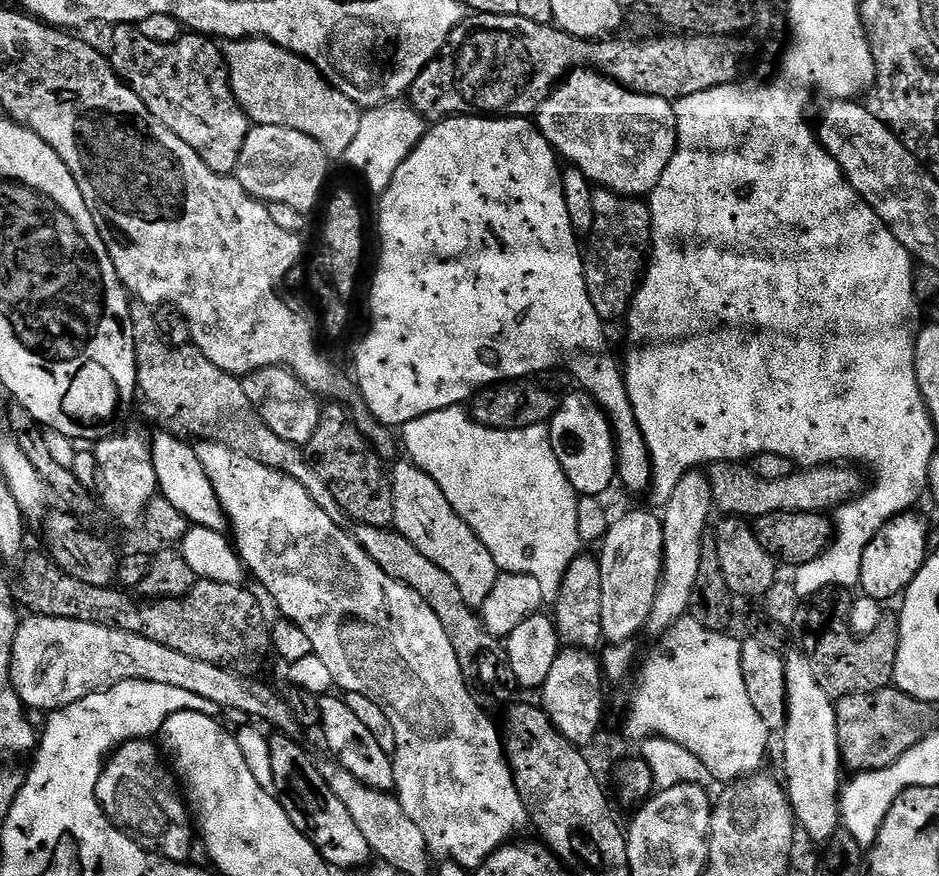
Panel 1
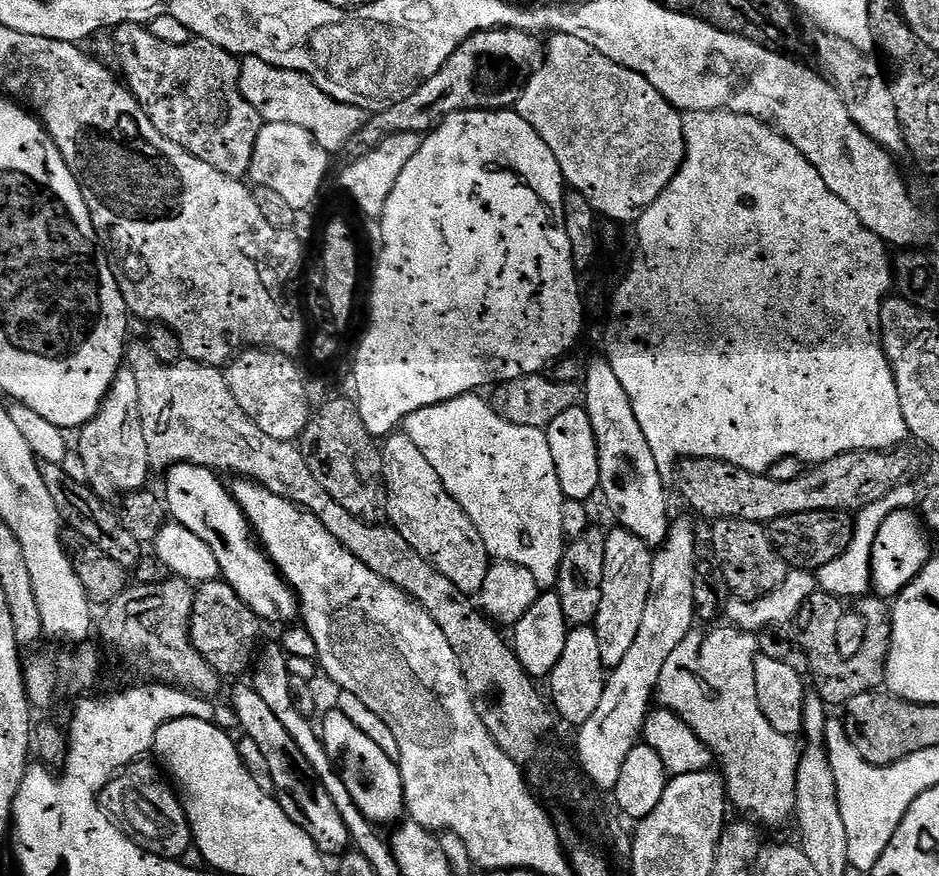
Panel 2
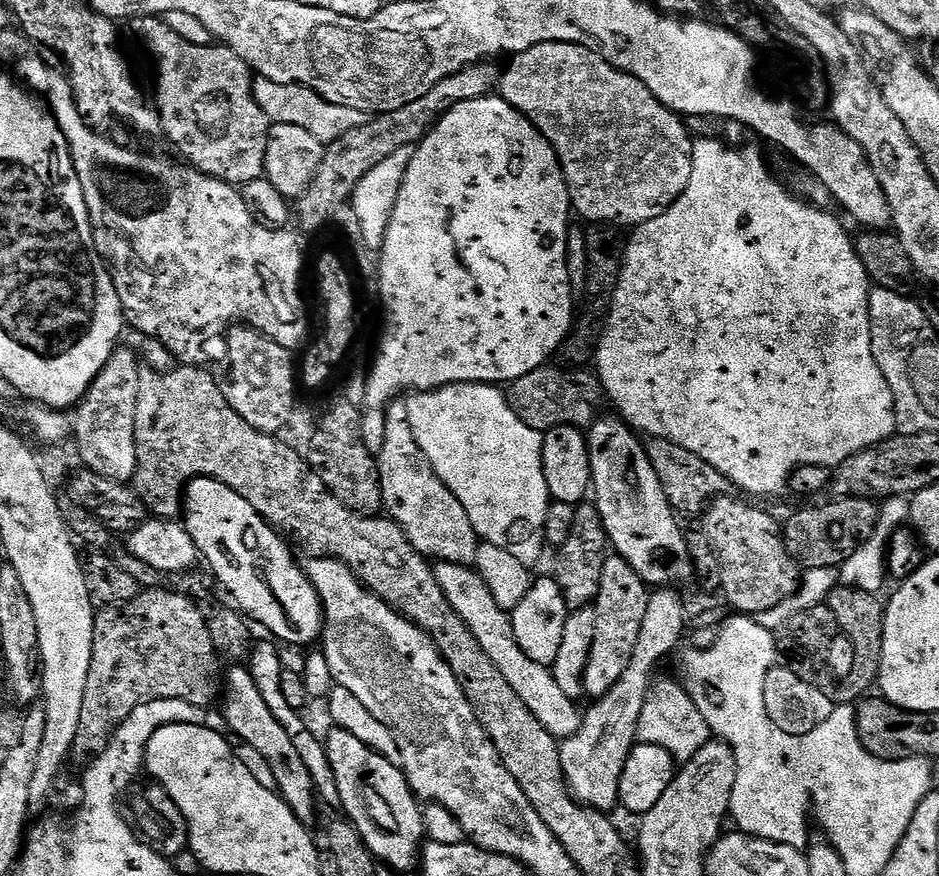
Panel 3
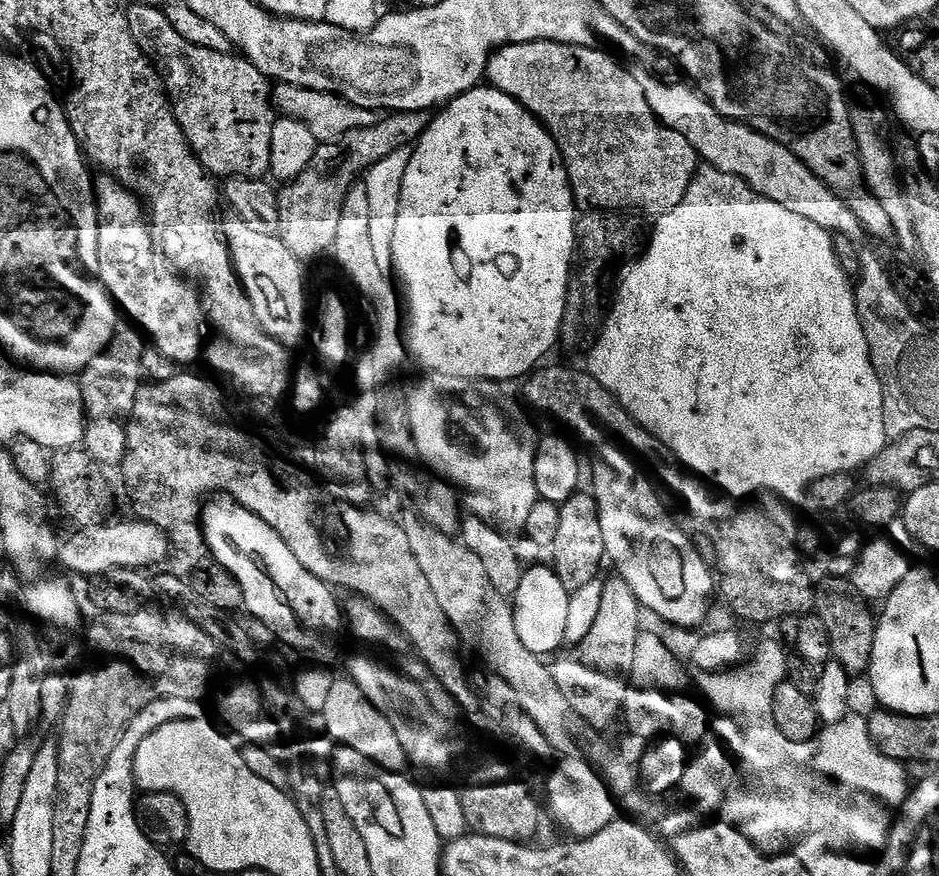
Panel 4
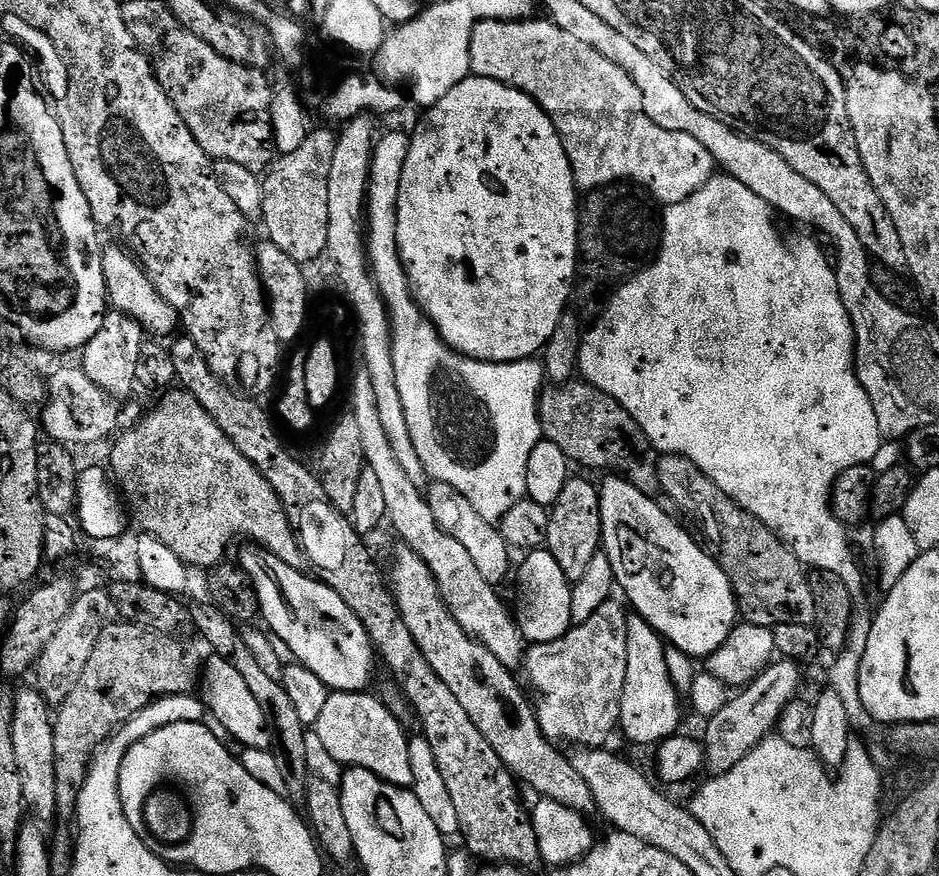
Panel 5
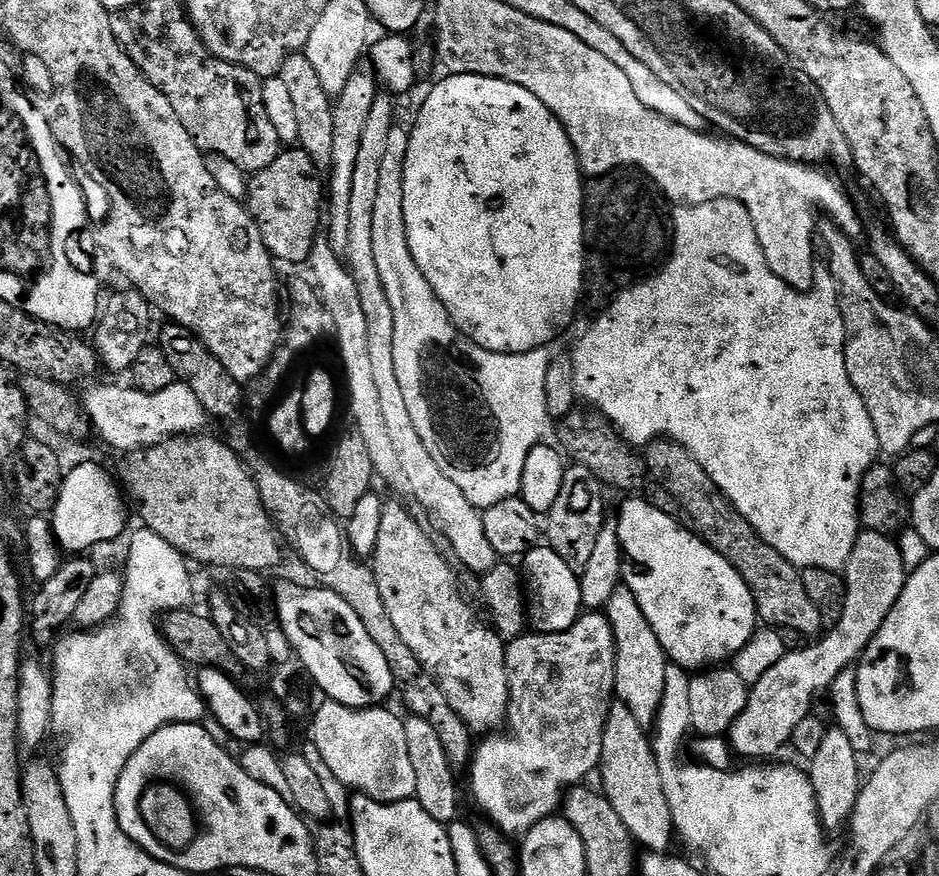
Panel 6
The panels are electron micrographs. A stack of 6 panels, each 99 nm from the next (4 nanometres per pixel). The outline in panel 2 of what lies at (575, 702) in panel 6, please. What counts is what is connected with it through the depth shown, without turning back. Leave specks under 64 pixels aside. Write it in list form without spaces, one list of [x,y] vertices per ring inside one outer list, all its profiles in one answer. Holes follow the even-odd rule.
[[[619,526],[613,527],[613,532],[609,531],[606,535],[606,566],[602,566],[602,602],[598,602],[598,614],[594,621],[596,629],[596,637],[598,638],[598,651],[602,654],[602,662],[605,669],[611,670],[618,666],[618,662],[622,662],[622,658],[626,658],[626,653],[630,651],[630,646],[634,643],[634,638],[638,635],[638,626],[642,626],[642,614],[646,610],[646,598],[650,598],[650,574],[652,573],[653,549],[646,542],[642,542],[642,538],[638,538],[634,534],[630,534],[625,528]]]

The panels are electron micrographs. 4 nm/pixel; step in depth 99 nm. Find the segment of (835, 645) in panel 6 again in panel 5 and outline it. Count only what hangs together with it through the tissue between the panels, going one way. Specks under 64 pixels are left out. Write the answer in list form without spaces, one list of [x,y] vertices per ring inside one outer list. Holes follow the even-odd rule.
[[[785,658],[768,665],[763,673],[748,687],[737,691],[726,702],[726,706],[707,721],[708,729],[702,735],[706,768],[709,773],[719,774],[734,770],[742,758],[746,758],[756,747],[777,731],[780,715],[797,699],[800,688],[799,663]]]

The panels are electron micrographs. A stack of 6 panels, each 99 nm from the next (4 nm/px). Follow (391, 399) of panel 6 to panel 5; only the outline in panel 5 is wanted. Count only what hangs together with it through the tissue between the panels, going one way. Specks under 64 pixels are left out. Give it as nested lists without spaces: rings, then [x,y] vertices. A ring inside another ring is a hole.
[[[432,482],[426,489],[426,495],[430,510],[434,513],[434,522],[438,522],[438,526],[442,526],[442,530],[446,530],[446,534],[450,534],[450,538],[454,538],[462,546],[466,546],[470,559],[477,564],[478,571],[482,573],[482,578],[486,578],[486,582],[497,586],[503,585],[502,582],[507,578],[508,571],[511,568],[513,571],[514,560],[512,564],[513,553],[507,542],[504,541],[499,527],[493,521],[482,518],[482,514],[478,514],[478,510],[474,510],[474,506],[470,506],[466,494],[458,494],[458,490],[454,490],[454,486]]]

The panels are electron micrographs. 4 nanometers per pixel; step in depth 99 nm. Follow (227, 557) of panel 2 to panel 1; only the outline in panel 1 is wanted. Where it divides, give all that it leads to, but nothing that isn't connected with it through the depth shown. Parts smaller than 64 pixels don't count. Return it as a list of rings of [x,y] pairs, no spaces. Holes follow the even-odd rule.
[[[163,431],[156,437],[153,435],[150,440],[154,470],[158,474],[160,483],[159,495],[168,500],[170,506],[174,506],[174,510],[183,514],[188,519],[189,525],[224,532],[229,527],[228,517],[220,508],[218,494],[214,494],[214,486],[210,486],[210,478],[206,478],[206,470],[202,470],[202,462],[198,462],[195,447],[171,431]]]

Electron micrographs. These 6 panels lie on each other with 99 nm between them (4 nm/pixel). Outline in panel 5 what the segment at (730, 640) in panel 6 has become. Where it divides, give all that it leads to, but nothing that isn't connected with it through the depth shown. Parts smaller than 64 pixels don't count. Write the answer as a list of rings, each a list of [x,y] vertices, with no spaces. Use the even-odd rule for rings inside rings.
[[[612,474],[609,477],[605,484],[599,485],[602,550],[610,558],[610,566],[614,566],[619,591],[624,591],[623,599],[630,608],[632,603],[631,611],[641,616],[669,645],[684,651],[691,658],[705,658],[714,654],[738,625],[738,605],[730,578],[726,578],[715,555],[707,551],[704,553],[692,541],[688,530],[668,518],[653,497],[642,494],[642,490],[635,488],[623,476]]]

